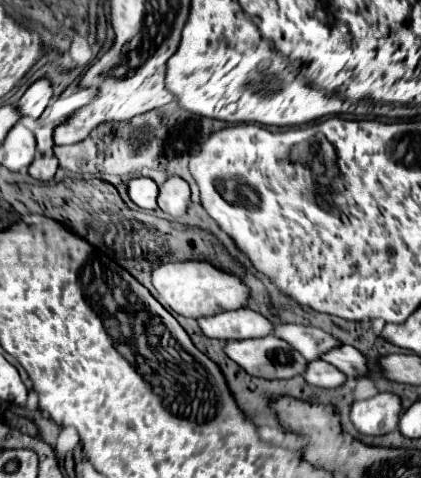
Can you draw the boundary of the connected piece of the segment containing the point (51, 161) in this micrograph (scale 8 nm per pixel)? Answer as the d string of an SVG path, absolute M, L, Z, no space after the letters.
M43 155L43 157L35 157L35 163L31 163L29 167L29 175L35 179L35 181L41 181L41 183L49 183L55 173L57 173L57 159L55 155Z

